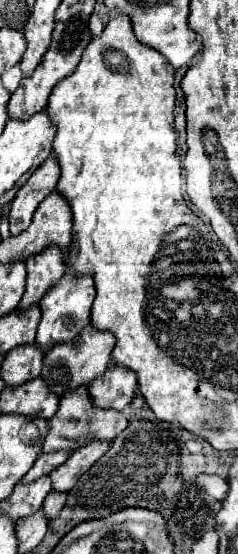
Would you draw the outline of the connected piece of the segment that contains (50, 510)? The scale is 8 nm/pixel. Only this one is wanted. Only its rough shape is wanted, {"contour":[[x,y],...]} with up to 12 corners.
{"contour":[[50,491],[40,511],[48,519],[60,513],[66,493]]}

